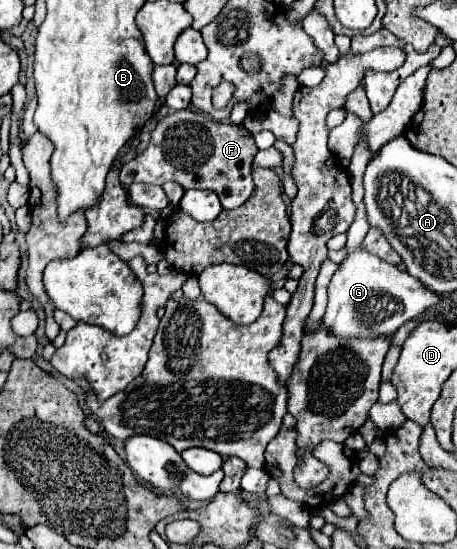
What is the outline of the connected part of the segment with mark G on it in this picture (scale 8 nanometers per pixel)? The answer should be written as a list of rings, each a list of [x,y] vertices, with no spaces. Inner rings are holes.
[[[361,139],[355,147],[354,154],[348,165],[350,181],[354,183],[354,203],[356,203],[356,219],[348,229],[348,243],[346,243],[346,259],[338,265],[336,273],[330,279],[328,285],[328,307],[322,325],[332,337],[356,337],[356,339],[376,339],[376,337],[392,337],[406,321],[414,319],[416,315],[430,309],[434,303],[440,301],[438,295],[432,291],[426,291],[418,279],[406,275],[406,271],[400,271],[398,267],[378,259],[376,255],[370,255],[362,243],[368,233],[366,223],[366,211],[362,207],[362,171],[366,167],[373,154],[367,147],[365,139]]]

